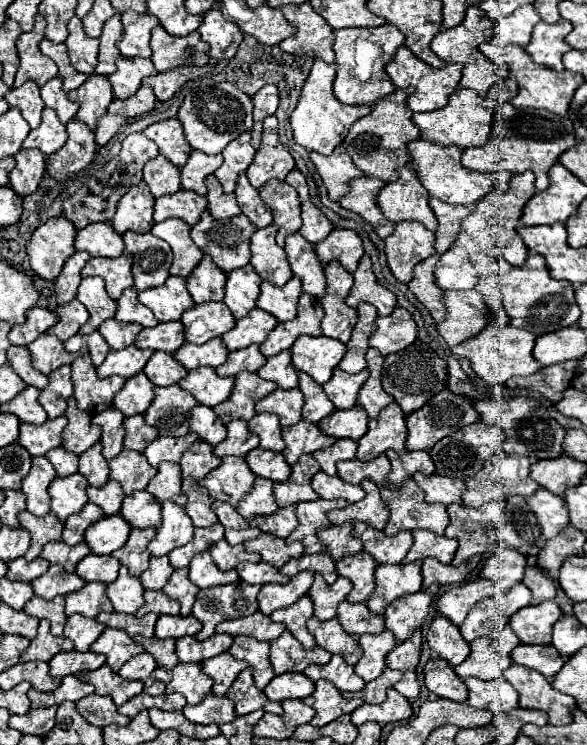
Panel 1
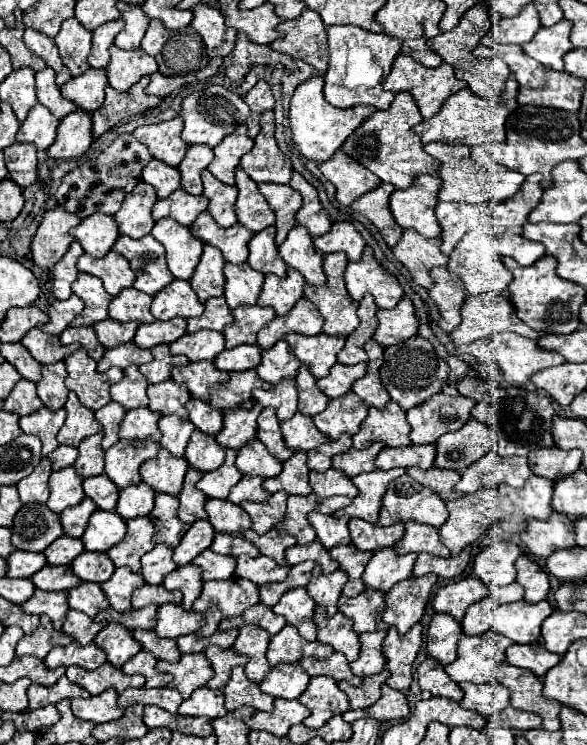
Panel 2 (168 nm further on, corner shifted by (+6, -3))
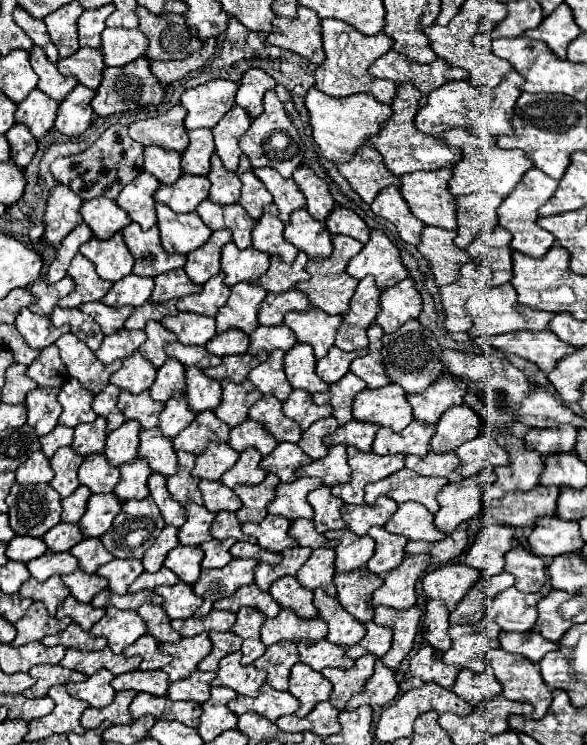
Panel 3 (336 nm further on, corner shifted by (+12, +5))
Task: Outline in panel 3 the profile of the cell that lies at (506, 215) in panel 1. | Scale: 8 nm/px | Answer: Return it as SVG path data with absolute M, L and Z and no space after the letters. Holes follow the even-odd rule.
M528 169L528 171L524 173L524 177L520 179L520 183L514 187L514 191L512 191L508 197L500 197L498 193L488 191L488 189L476 191L476 193L488 195L488 197L492 197L492 199L496 199L496 201L502 199L502 201L498 203L498 225L496 225L496 227L501 227L500 225L502 225L506 231L512 233L510 247L512 247L514 251L520 251L520 253L536 259L536 257L542 257L542 255L552 247L552 243L554 243L554 235L548 233L548 231L544 231L544 229L540 229L540 227L536 225L536 219L538 219L538 209L554 195L556 187L558 187L558 181L550 179L550 177L548 177L546 173L542 173L540 169Z

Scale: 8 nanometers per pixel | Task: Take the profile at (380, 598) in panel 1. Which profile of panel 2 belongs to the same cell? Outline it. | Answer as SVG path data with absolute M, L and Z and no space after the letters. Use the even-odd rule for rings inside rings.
M382 547L374 551L374 557L370 559L362 579L366 587L388 593L392 585L412 577L412 567L416 557L418 557L416 553L398 555L392 547Z

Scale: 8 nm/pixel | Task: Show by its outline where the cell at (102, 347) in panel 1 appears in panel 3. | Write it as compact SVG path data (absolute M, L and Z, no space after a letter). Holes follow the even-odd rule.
M56 307L50 321L52 321L54 327L70 325L72 333L76 337L80 337L92 351L96 351L102 345L104 333L100 331L100 325L96 325L92 321L92 317L82 313L80 309L60 309L60 307Z

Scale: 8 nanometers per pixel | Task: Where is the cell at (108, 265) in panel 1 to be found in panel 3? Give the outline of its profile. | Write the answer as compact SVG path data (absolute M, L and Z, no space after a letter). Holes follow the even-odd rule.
M116 233L108 241L92 237L88 243L80 247L80 253L94 263L98 277L110 283L116 283L118 279L124 279L132 273L134 259L122 239L122 233Z

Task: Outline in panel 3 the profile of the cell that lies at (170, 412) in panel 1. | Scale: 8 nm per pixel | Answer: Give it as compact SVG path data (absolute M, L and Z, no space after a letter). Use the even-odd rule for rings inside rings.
M168 359L156 373L156 381L150 387L150 395L156 401L166 403L170 397L184 395L184 367L176 359Z

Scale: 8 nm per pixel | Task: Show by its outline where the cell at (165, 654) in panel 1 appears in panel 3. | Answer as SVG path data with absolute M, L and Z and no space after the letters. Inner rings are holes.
M142 605L138 609L138 615L146 623L146 633L152 635L158 643L178 643L182 637L170 627L168 615L164 615L164 609L160 605Z

